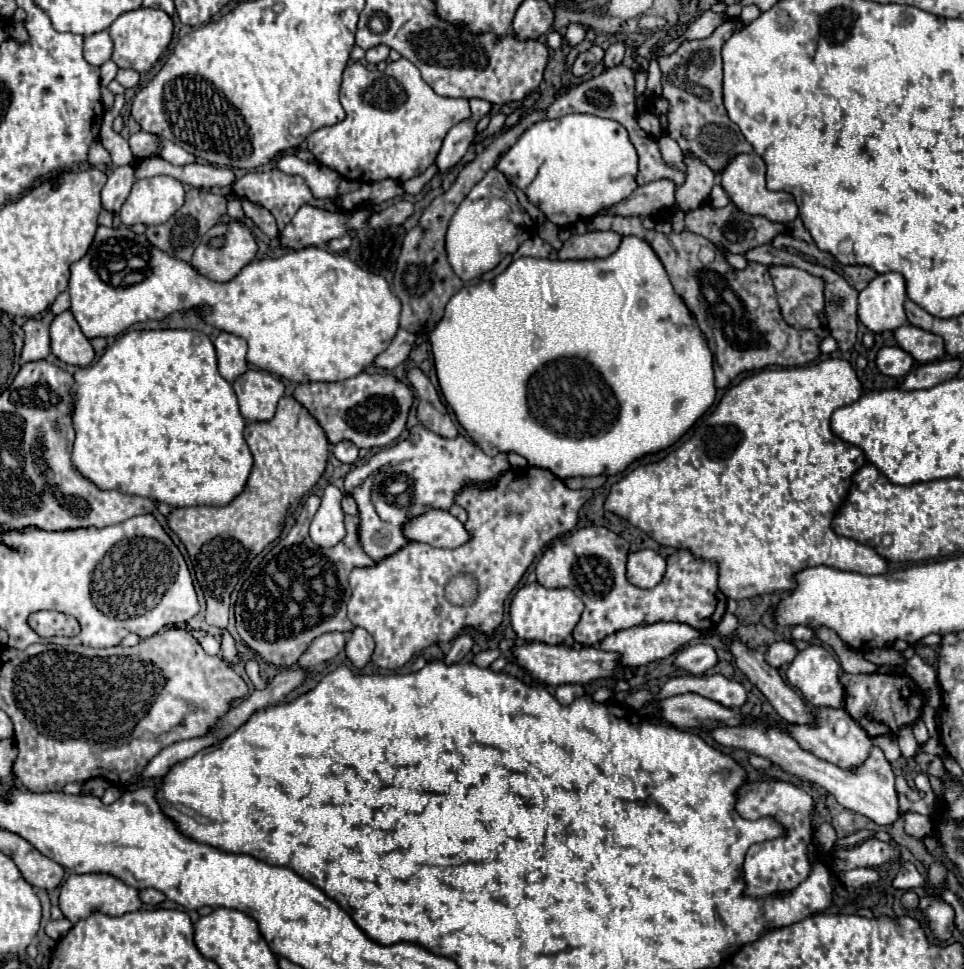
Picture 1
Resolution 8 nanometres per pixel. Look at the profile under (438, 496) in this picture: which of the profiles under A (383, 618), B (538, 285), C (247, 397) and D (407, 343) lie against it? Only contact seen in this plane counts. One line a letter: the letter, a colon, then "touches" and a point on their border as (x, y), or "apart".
A: touches (479, 484)
B: touches (486, 453)
C: apart
D: apart

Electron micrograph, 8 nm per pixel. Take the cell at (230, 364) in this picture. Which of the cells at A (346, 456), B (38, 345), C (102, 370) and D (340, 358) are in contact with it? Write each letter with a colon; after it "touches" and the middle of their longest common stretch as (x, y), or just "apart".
A: apart
B: apart
C: touches (217, 364)
D: touches (243, 339)

